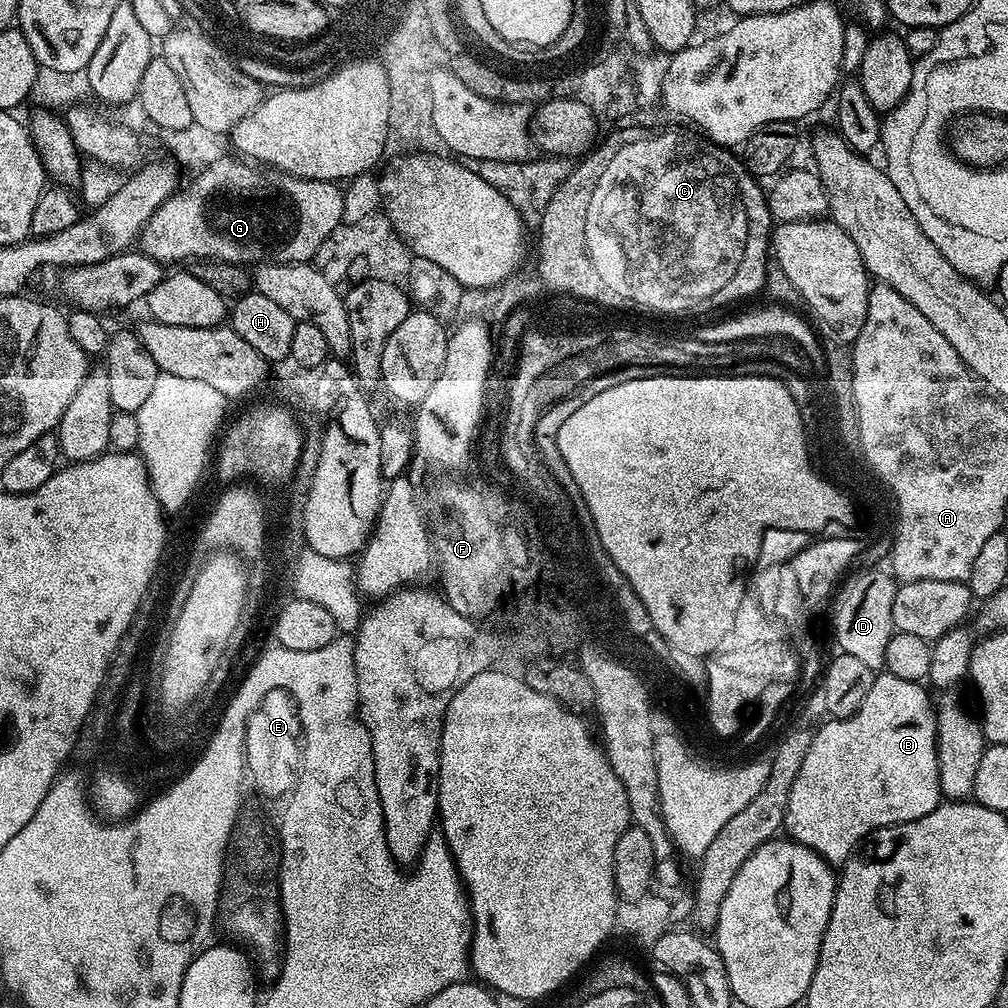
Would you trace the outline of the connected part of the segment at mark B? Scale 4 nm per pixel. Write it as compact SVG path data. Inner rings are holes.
M881 671L855 714L845 720L829 719L815 729L802 770L798 770L794 786L790 786L784 828L791 839L814 850L830 866L840 866L871 832L922 818L942 803L936 757L936 710L927 691L923 683Z

